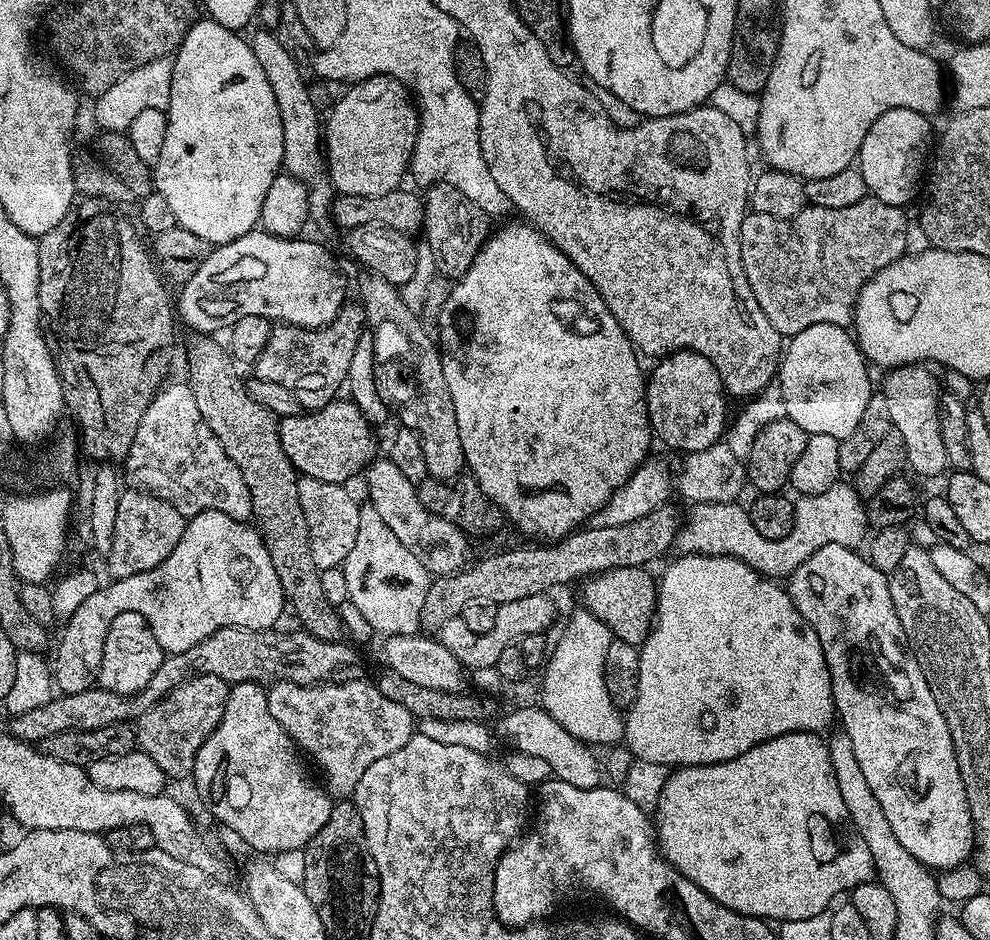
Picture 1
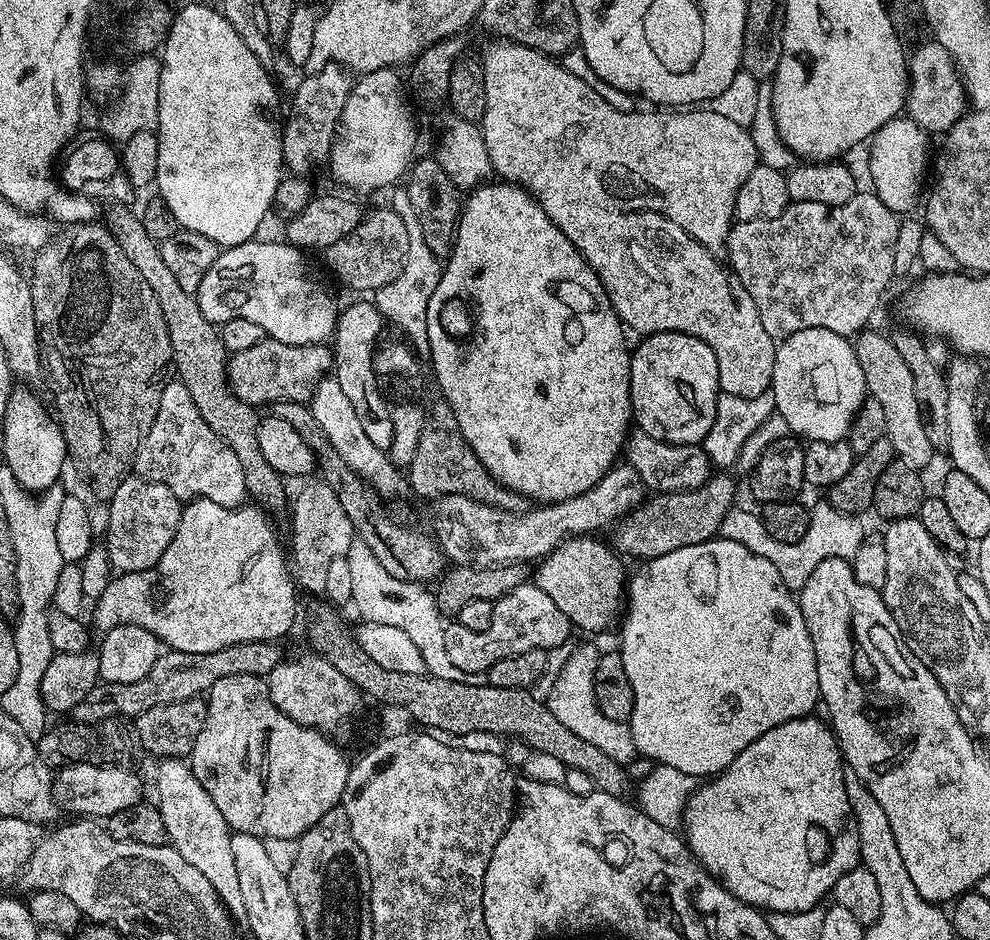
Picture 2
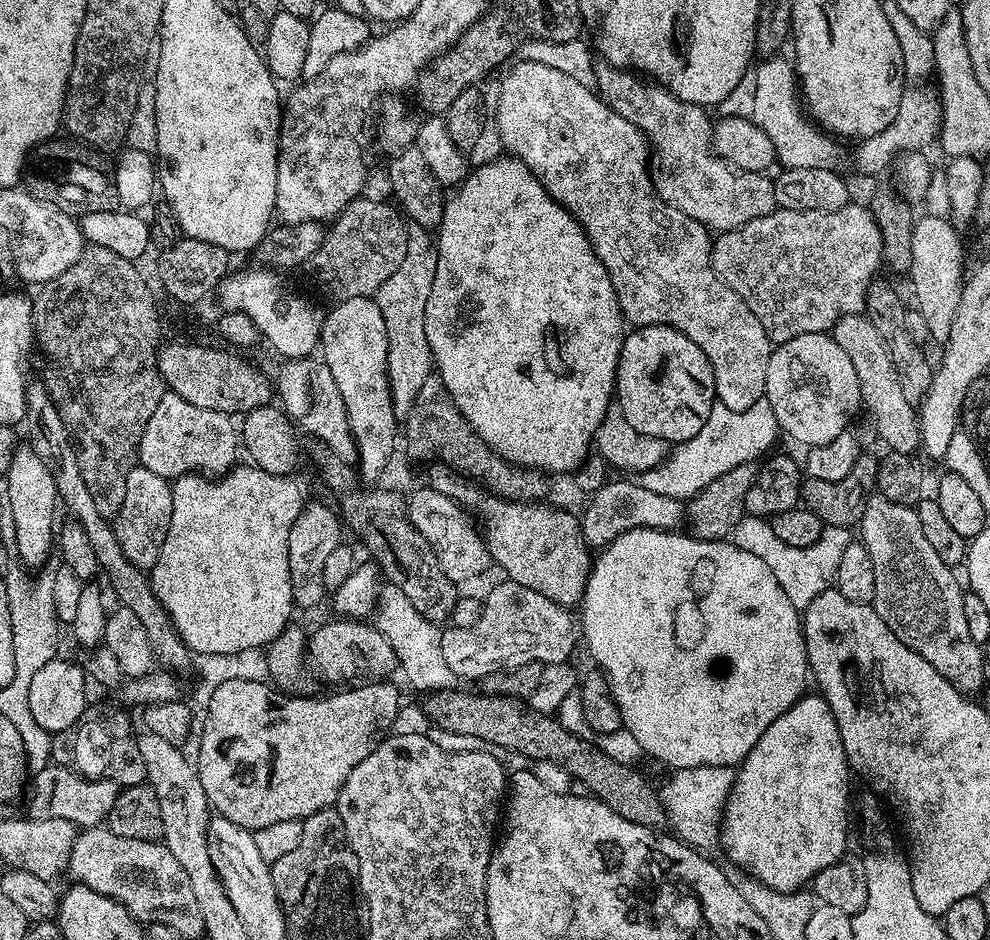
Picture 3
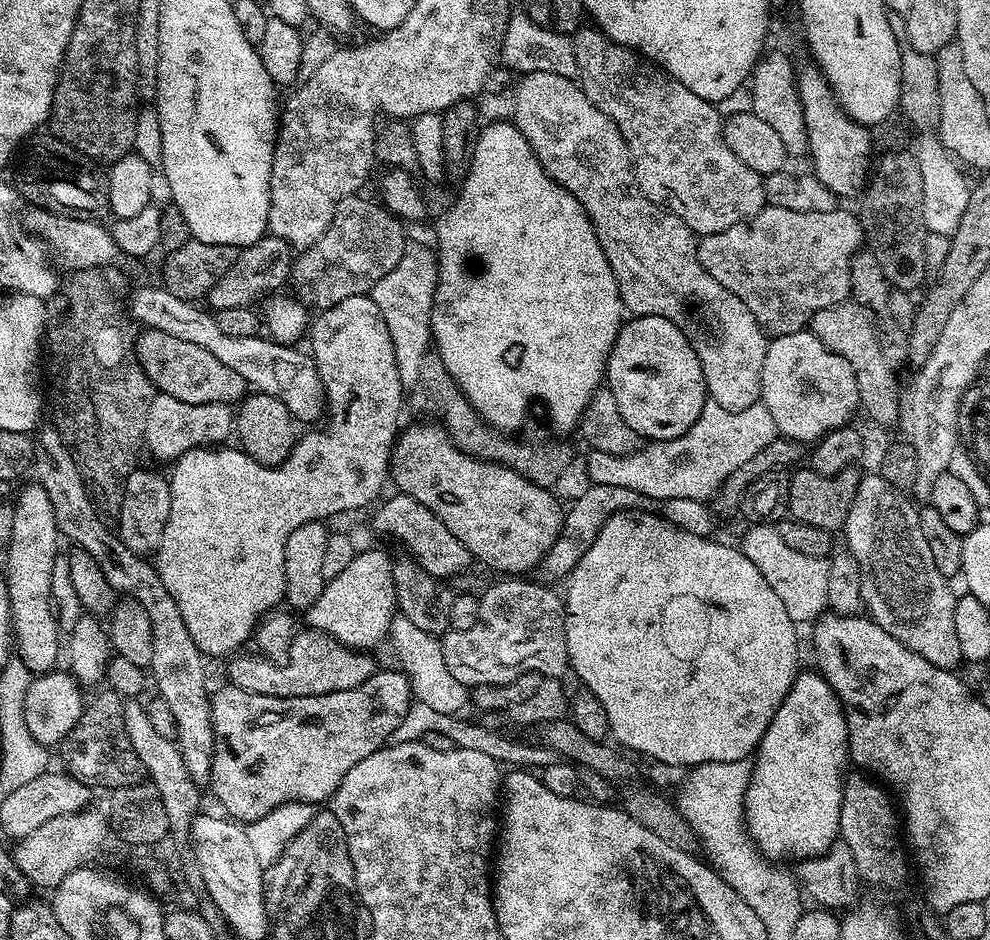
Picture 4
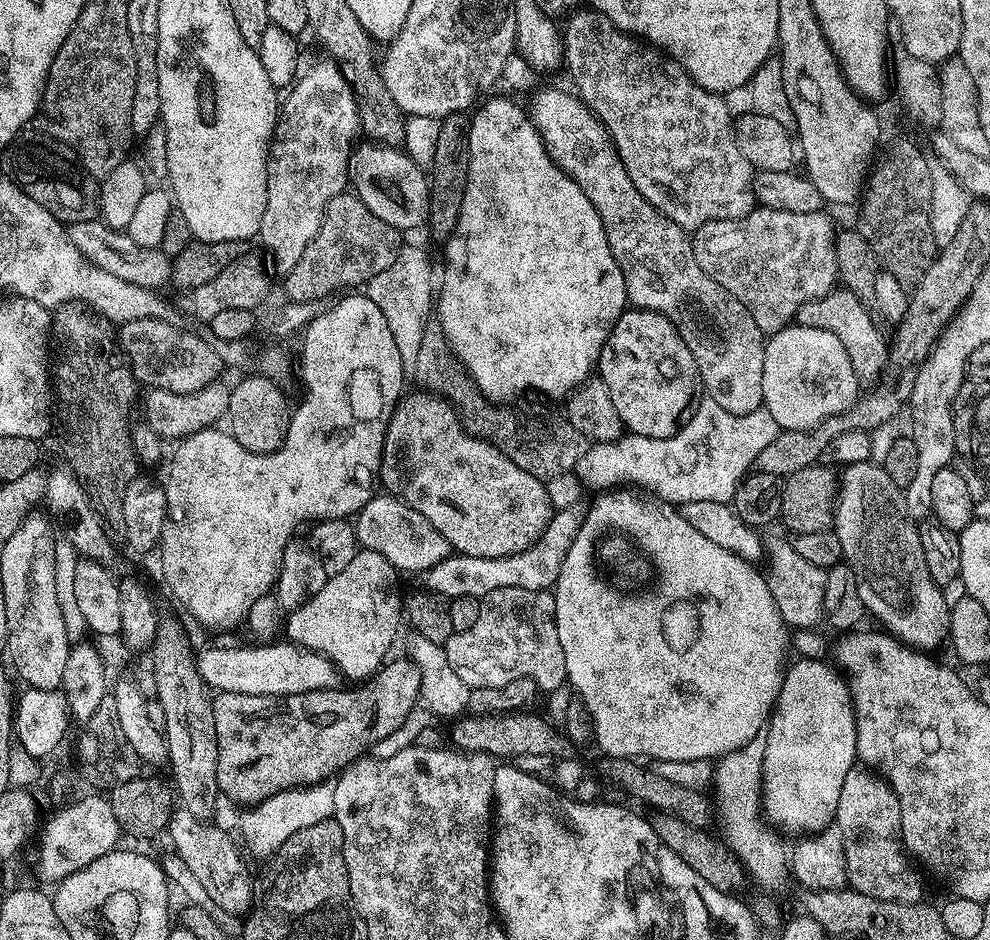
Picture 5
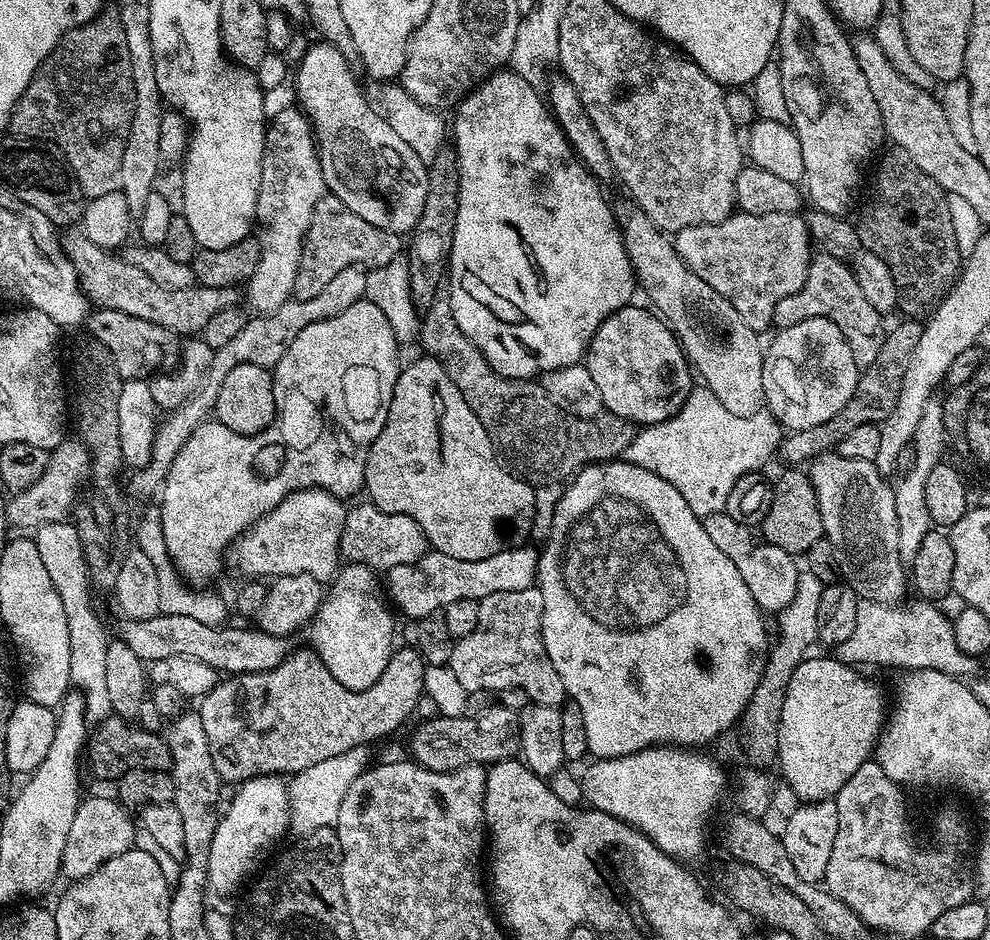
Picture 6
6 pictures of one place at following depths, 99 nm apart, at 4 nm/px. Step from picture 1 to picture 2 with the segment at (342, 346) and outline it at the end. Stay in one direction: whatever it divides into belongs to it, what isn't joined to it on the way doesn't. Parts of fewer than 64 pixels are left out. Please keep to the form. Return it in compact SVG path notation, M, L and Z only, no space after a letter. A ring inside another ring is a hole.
M271 338L250 346L250 350L233 352L228 358L228 386L242 402L253 406L275 406L284 400L308 402L321 380L333 371L334 352L327 343L290 346Z

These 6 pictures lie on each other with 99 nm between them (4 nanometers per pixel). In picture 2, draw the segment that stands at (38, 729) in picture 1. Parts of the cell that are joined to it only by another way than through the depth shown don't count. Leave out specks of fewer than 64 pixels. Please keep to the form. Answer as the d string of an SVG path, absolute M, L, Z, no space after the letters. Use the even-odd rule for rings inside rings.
M271 640L262 642L246 642L245 644L235 644L226 646L226 650L214 650L214 654L186 654L185 652L173 652L171 650L161 651L159 658L150 666L150 674L146 678L138 678L138 682L110 682L109 684L98 682L82 702L72 705L70 713L71 719L78 724L97 724L106 718L135 718L141 716L146 710L154 706L166 706L170 702L182 702L183 700L195 700L203 697L212 683L218 678L230 678L230 674L250 674L261 678L267 677L274 666L278 666L282 659L280 653L281 645Z

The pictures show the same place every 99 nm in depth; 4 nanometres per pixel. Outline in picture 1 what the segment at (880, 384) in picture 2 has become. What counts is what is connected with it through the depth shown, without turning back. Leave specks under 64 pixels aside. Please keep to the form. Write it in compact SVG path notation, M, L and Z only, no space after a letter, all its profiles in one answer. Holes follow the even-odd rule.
M904 364L901 368L893 368L882 385L882 391L886 398L886 411L892 420L894 431L902 438L904 449L908 455L907 467L913 468L920 476L936 476L939 472L947 473L950 465L946 458L946 445L942 442L942 430L940 429L940 401L942 399L942 384L931 372L931 367L924 364Z

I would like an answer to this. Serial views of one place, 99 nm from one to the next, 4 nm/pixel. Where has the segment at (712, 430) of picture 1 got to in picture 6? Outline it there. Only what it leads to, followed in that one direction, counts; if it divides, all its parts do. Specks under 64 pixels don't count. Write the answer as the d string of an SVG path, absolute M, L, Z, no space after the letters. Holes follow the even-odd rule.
M636 307L620 308L601 322L588 344L586 363L605 409L633 425L647 426L678 414L694 387L694 372L663 319L647 307Z

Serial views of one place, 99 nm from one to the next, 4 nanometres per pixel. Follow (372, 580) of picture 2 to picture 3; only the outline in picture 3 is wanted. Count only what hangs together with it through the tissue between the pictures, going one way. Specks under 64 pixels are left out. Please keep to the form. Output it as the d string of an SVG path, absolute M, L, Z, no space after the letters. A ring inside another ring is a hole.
M391 586L381 587L374 611L374 626L386 638L386 642L390 642L399 671L404 671L405 678L414 687L428 688L429 693L447 692L457 687L458 677L450 666L446 666L446 657L442 655L441 629L422 618L402 590Z

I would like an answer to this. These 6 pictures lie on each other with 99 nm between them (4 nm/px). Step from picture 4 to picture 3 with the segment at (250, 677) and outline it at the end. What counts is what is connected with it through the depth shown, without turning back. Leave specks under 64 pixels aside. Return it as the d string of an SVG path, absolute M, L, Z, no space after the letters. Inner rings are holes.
M335 618L329 624L324 624L315 633L311 633L307 655L310 664L316 667L316 672L324 680L332 684L348 682L376 682L381 678L388 678L393 671L397 671L396 655L386 642L380 631L368 622L359 622L357 619Z

